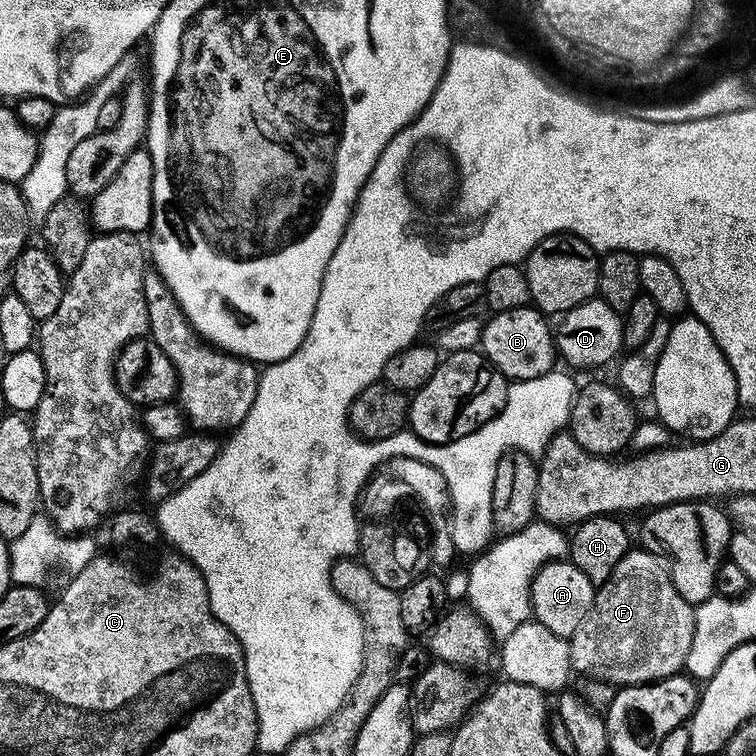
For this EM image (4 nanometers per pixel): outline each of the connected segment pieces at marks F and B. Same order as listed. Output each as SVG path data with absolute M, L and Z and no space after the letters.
M636 547L629 549L615 566L610 578L599 585L587 618L568 640L571 666L577 675L589 675L600 682L606 681L621 688L651 684L664 677L675 676L685 667L695 633L695 607L675 590L665 559L659 553L652 552Z
M535 306L506 310L489 315L489 320L480 329L479 347L485 358L507 376L509 381L529 380L553 371L554 332L548 329L545 313Z

